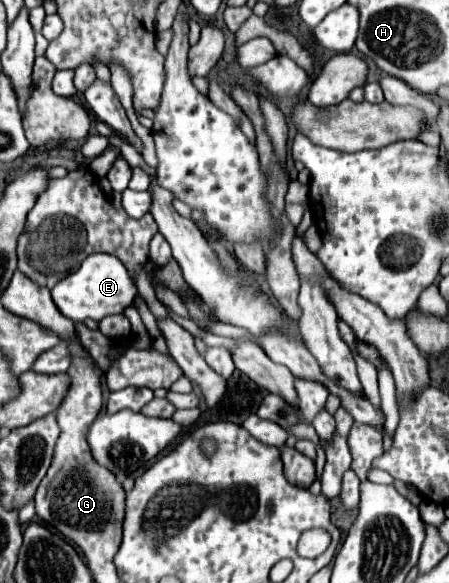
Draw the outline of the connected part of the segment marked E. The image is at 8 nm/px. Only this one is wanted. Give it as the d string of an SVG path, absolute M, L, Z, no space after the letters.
M91 254L89 258L85 258L83 266L63 278L53 290L51 290L53 302L57 304L57 308L61 310L63 316L67 316L73 322L83 322L85 318L91 318L95 322L99 322L105 316L113 316L113 314L123 314L123 310L127 306L133 304L135 296L137 296L137 288L133 284L133 280L129 278L129 272L125 270L123 262L119 262L115 256L111 254Z

